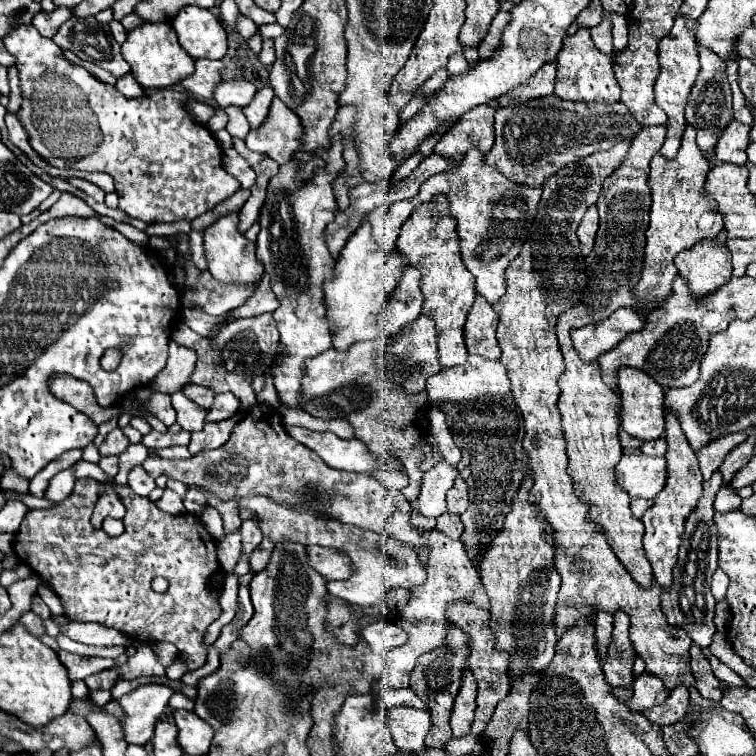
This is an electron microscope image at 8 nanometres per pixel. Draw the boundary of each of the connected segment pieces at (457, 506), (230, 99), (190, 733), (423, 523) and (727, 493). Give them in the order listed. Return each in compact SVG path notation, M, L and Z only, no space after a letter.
M457 477L455 479L455 485L449 489L447 493L447 511L449 513L455 513L455 515L461 515L465 509L467 509L467 501L469 501L469 495L467 495L469 487L465 483L465 479Z
M233 79L233 81L223 81L217 85L215 89L215 101L219 103L219 107L229 107L229 105L237 105L237 107L247 107L252 101L257 89L255 85L244 79Z
M173 711L173 719L179 729L177 741L185 753L203 755L209 751L213 729L201 717L197 717L193 711Z
M415 513L415 519L411 519L411 523L415 525L415 529L419 533L425 533L425 531L433 531L435 529L435 519L425 519L419 513Z
M723 485L721 491L715 497L715 511L717 513L729 513L729 511L737 511L741 507L741 497L737 495L735 489L731 489L729 485Z

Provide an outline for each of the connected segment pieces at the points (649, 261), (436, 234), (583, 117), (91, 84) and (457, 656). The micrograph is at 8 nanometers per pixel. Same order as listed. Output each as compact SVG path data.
M687 127L681 149L673 159L665 159L663 155L655 155L651 159L651 175L649 175L649 189L651 189L651 223L647 229L647 245L645 245L645 263L643 273L633 289L637 299L643 301L657 301L665 299L671 291L673 279L677 277L677 269L673 259L699 243L701 239L713 239L723 229L723 219L715 213L715 201L705 197L703 183L705 175L711 169L711 163L695 143L695 127Z
M437 195L435 201L419 205L419 209L407 219L397 237L397 249L405 255L411 267L421 271L421 293L425 297L423 315L437 323L439 331L439 361L441 367L463 365L467 361L465 347L465 315L477 295L475 277L465 269L459 251L459 235L455 219L449 215L449 199Z
M549 95L549 97L541 97L541 99L531 99L525 103L513 103L505 109L497 109L497 113L495 113L495 147L491 147L485 161L491 163L493 167L497 165L497 169L507 179L513 179L527 187L541 187L549 175L563 169L565 165L569 165L577 159L583 159L587 155L593 155L597 151L607 151L619 141L635 139L641 129L643 129L641 123L637 123L637 119L633 119L633 115L629 115L629 111L625 111L625 105L621 101L617 101L613 105L611 103L609 105L605 105L605 103L571 103L571 101L557 99L557 95Z
M31 23L9 31L3 37L3 43L17 59L15 65L19 67L23 91L23 105L17 111L17 117L29 133L31 147L55 167L103 171L111 175L121 197L119 209L123 209L129 217L149 223L169 223L179 219L191 221L239 189L237 179L233 179L221 167L221 147L217 139L189 113L187 101L191 97L187 93L159 89L137 99L125 99L115 85L97 81L89 71L65 59L63 51L53 43L53 39L39 35Z
M449 627L449 635L447 635L447 643L431 653L425 653L419 657L415 669L409 675L409 687L417 693L417 697L421 701L425 701L429 705L429 713L433 719L433 727L425 737L425 747L445 747L445 743L451 739L451 727L449 727L449 717L451 717L451 709L453 709L453 701L455 695L459 691L459 683L461 683L461 669L465 667L465 659L469 655L469 647L467 647L467 635L459 629L459 627Z

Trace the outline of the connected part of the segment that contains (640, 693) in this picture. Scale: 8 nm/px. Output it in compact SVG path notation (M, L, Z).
M641 673L635 681L633 681L633 697L625 701L625 705L631 711L643 713L645 709L651 709L655 705L661 705L665 699L669 697L669 691L665 691L665 685L659 677L651 675L651 673Z

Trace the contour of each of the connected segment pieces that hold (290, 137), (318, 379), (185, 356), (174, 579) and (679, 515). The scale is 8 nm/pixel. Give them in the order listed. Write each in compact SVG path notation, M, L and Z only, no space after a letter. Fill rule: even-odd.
M275 97L269 119L257 131L249 131L245 143L251 151L267 153L275 161L285 163L303 145L301 119L297 119L297 115L279 97Z
M397 335L393 337L379 337L371 341L357 341L347 351L329 349L305 363L305 377L303 377L303 393L305 393L305 411L323 417L333 419L341 417L347 419L355 427L355 437L361 439L373 453L397 453L399 459L407 465L409 485L403 491L403 495L409 501L415 501L419 495L419 485L423 473L419 471L419 463L423 461L423 455L413 451L413 447L425 439L427 431L427 409L429 399L425 391L407 395L403 387L389 387L389 383L381 381L381 371L377 367L377 351L385 345L385 339L393 343Z
M175 341L169 343L169 361L165 365L165 369L161 371L161 375L157 375L157 379L153 379L151 389L155 391L163 391L163 393L175 393L177 389L181 389L197 363L197 353L191 347L181 347Z
M77 479L73 493L67 499L55 503L49 509L31 509L25 515L19 531L15 533L13 549L17 557L25 565L29 565L41 577L41 581L47 583L59 595L71 619L93 621L113 627L125 633L127 637L139 639L139 643L169 641L187 657L189 669L199 669L207 661L207 647L203 643L207 627L221 615L221 605L217 599L217 591L213 587L213 579L221 571L215 539L197 515L169 515L159 511L151 499L133 493L129 485L107 485L121 495L121 501L127 509L123 535L109 537L107 533L97 531L91 525L91 513L99 499L101 483L97 479ZM157 575L169 581L169 589L165 593L155 593L151 589L151 581Z
M665 411L665 439L667 439L667 483L663 487L663 491L653 499L653 505L645 511L643 515L643 525L645 525L645 537L643 537L643 547L647 553L647 559L651 561L653 567L653 577L657 579L657 583L661 587L669 587L673 581L671 569L677 561L677 551L679 551L679 543L681 543L681 535L683 535L683 523L685 517L691 513L691 509L697 505L703 489L703 477L701 477L701 469L699 469L699 461L697 455L693 451L693 447L689 447L689 441L685 439L683 431L681 431L681 423L677 419L677 415L673 415L671 411Z

